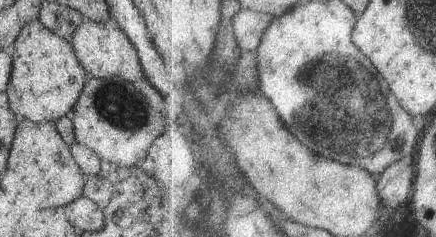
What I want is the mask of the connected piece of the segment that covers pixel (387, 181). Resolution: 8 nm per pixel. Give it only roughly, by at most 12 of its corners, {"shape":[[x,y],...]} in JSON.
{"shape":[[400,161],[379,180],[379,195],[390,210],[408,202],[415,164]]}

